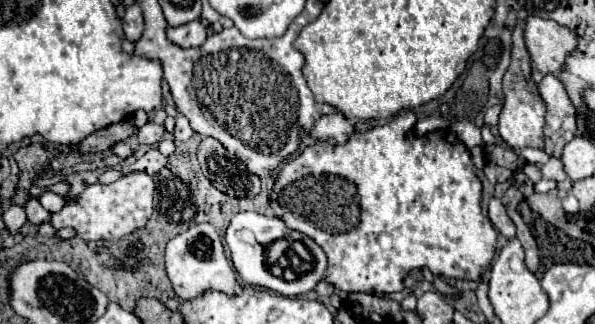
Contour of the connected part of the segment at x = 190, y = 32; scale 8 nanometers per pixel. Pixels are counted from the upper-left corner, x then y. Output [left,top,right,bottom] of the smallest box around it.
[167,20,207,48]

